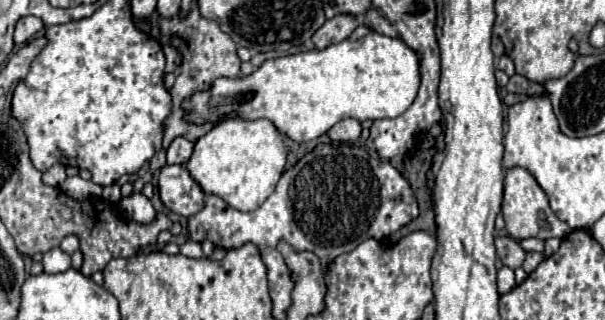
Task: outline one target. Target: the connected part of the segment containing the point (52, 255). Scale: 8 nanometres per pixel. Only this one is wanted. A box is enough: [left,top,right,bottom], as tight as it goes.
[43,249,71,273]

